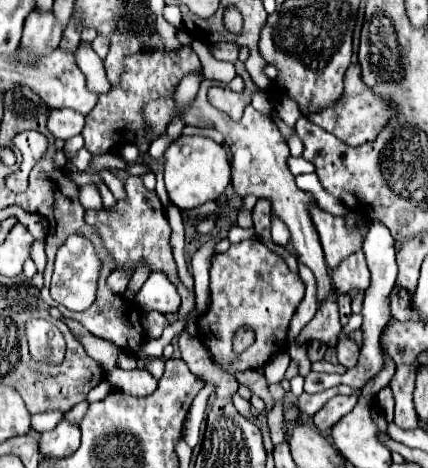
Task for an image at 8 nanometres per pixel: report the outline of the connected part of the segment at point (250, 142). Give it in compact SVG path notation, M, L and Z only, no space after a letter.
M204 81L200 87L200 93L196 95L192 107L184 113L184 121L186 125L194 125L194 127L214 127L216 131L220 131L224 135L224 141L228 141L230 147L230 155L232 155L232 183L234 189L240 197L246 197L250 193L254 193L256 197L268 197L272 201L272 209L274 213L288 225L290 233L292 233L292 251L298 257L300 263L308 265L318 281L318 297L320 301L324 301L324 297L332 291L332 281L328 277L326 271L326 261L322 255L322 245L318 239L318 231L314 227L312 215L310 215L310 207L318 205L316 197L312 193L306 193L302 189L296 187L294 183L294 175L290 173L286 159L288 159L288 145L284 141L284 137L280 135L276 123L272 121L272 117L262 117L262 113L258 113L254 107L246 107L244 109L244 117L240 121L232 121L226 113L214 109L208 99L206 93L208 89L216 85L214 81Z

